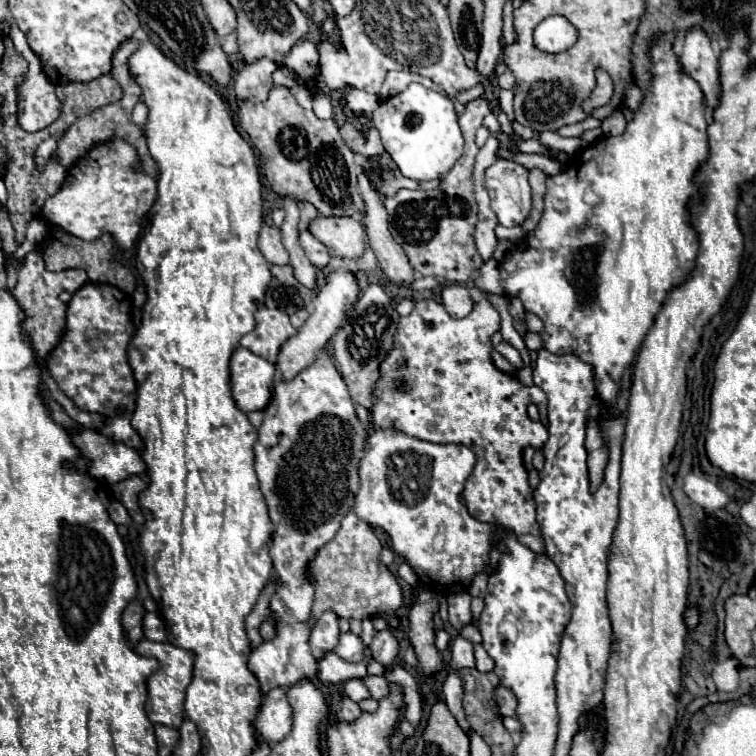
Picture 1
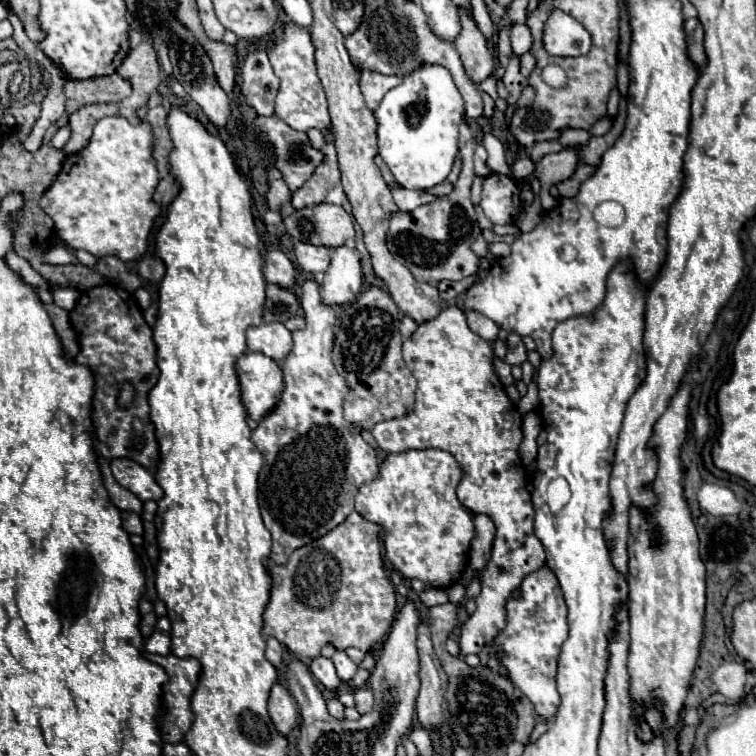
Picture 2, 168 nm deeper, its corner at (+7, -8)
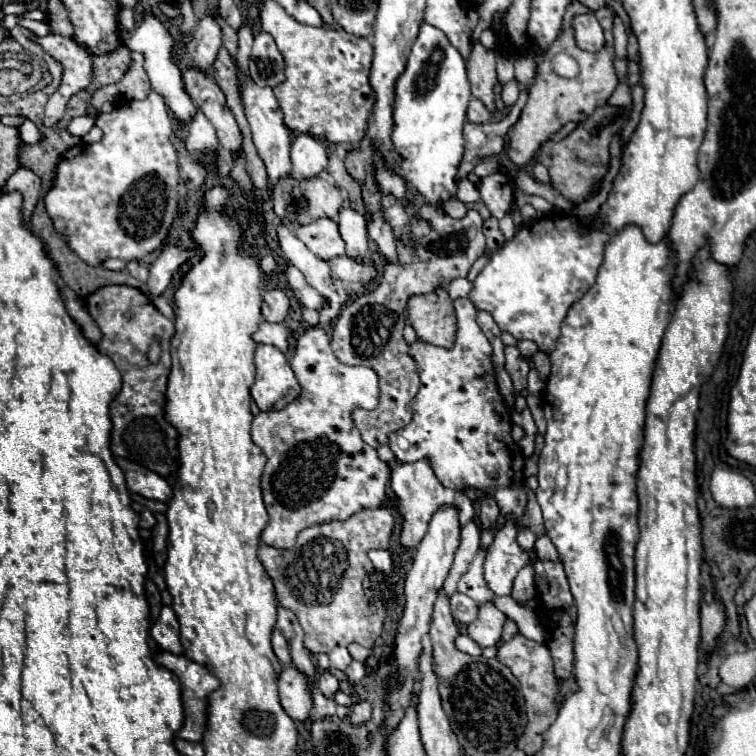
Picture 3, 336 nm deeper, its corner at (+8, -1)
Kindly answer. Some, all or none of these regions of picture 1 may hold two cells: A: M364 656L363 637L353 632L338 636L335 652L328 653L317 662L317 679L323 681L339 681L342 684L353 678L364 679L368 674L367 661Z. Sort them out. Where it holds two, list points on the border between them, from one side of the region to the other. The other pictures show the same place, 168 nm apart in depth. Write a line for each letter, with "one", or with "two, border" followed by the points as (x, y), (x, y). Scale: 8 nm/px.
A: two, border (333, 652), (348, 662), (364, 661)

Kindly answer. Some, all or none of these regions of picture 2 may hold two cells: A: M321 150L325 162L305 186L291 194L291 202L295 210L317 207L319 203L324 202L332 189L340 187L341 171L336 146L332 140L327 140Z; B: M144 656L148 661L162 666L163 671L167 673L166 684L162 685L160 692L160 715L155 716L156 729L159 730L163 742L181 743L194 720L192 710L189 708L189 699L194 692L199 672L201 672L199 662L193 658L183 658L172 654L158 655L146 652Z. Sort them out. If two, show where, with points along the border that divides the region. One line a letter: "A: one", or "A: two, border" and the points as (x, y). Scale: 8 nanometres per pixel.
A: one
B: one

